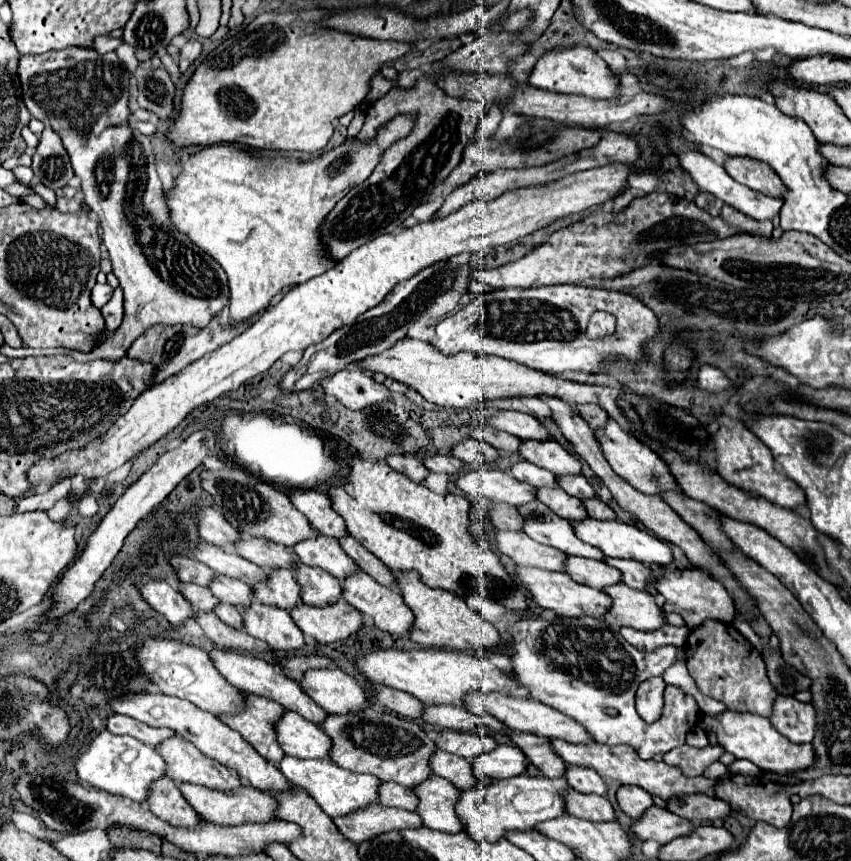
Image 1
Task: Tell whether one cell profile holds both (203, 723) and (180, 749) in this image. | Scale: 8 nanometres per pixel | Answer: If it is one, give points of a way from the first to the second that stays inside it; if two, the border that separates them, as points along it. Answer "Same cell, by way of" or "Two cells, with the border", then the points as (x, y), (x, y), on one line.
Two cells, with the border (175, 735), (180, 735), (182, 738), (189, 740), (202, 754), (217, 760), (226, 768), (230, 768), (231, 771), (237, 772), (239, 777)

